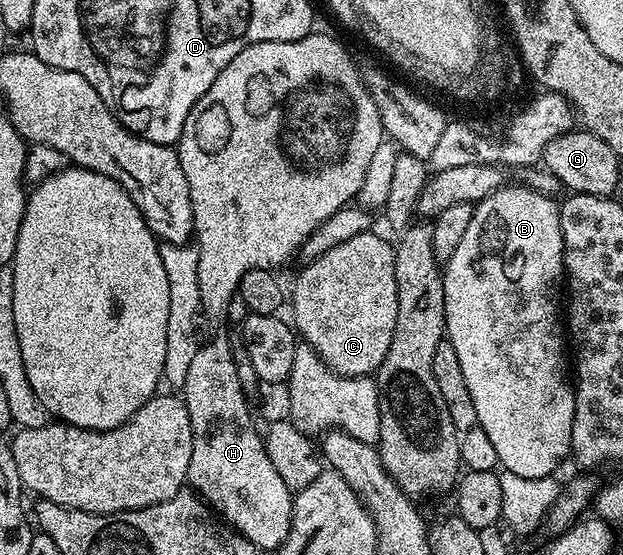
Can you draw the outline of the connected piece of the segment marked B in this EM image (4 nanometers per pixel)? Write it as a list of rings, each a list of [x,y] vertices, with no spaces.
[[[504,186],[490,192],[472,207],[469,226],[465,226],[465,234],[461,234],[457,250],[453,250],[442,269],[447,315],[445,336],[453,350],[457,350],[469,394],[473,394],[478,427],[489,434],[504,469],[533,479],[552,475],[555,460],[570,453],[575,394],[572,385],[565,382],[565,373],[555,372],[555,368],[551,368],[551,372],[495,372],[495,340],[503,344],[503,336],[515,336],[515,340],[519,340],[519,336],[539,336],[539,332],[547,332],[547,328],[551,328],[551,324],[531,324],[531,328],[527,328],[527,300],[531,300],[527,292],[539,292],[539,288],[527,288],[527,272],[539,272],[539,264],[543,264],[543,272],[547,272],[547,276],[531,276],[531,280],[551,280],[551,276],[562,277],[565,272],[559,204],[551,200],[554,199],[550,195],[530,186]]]

